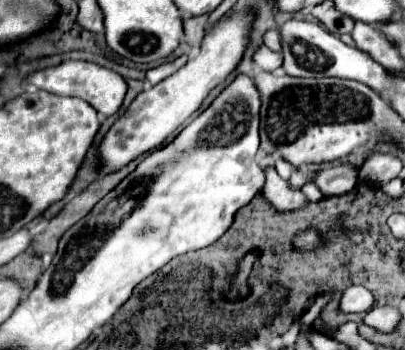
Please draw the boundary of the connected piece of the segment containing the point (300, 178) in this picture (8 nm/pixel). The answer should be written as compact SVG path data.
M300 167L300 169L296 169L296 171L292 173L292 177L288 179L290 187L296 189L296 191L300 191L304 183L316 179L316 171L318 171L318 169L320 169L320 167Z

